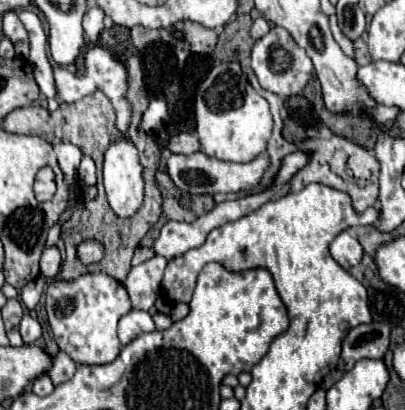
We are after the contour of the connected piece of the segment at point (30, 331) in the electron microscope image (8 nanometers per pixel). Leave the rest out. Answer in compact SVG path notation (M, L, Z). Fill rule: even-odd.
M25 313L23 319L21 319L19 331L21 331L21 337L23 337L23 341L25 341L27 345L35 343L35 341L41 337L41 325L39 325L39 321L33 319L33 317L29 317L27 313Z

